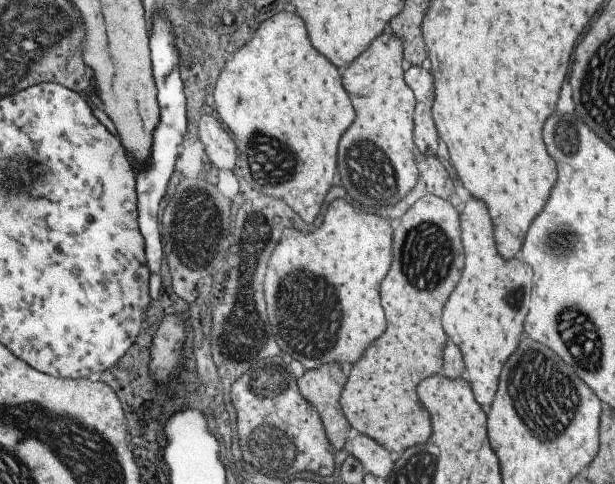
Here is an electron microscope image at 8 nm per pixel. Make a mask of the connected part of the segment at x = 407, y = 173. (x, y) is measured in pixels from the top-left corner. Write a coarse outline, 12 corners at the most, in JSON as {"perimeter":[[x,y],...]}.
{"perimeter":[[381,33],[341,76],[337,174],[363,206],[417,184],[415,98]]}

